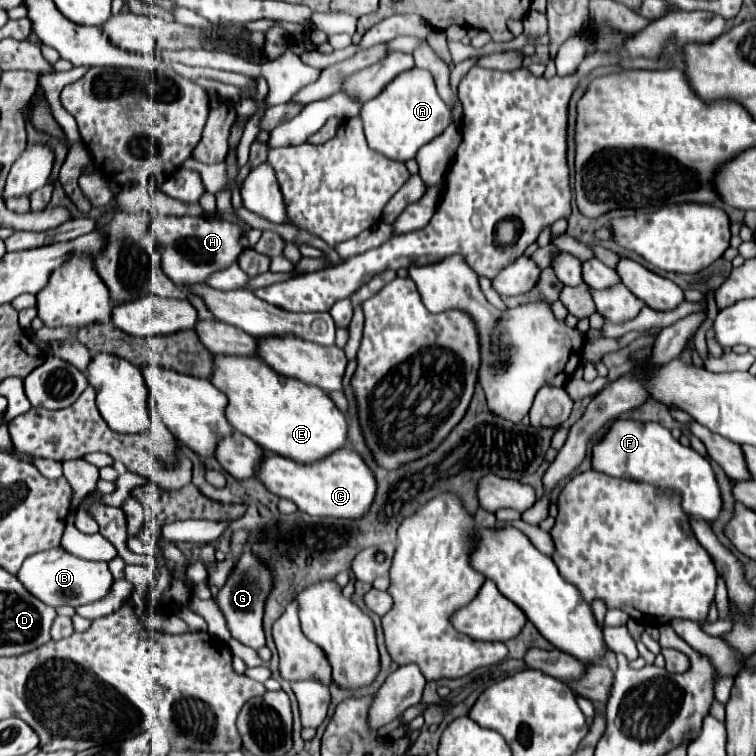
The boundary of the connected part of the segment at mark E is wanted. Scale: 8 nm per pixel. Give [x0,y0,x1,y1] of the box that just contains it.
[211,354,347,464]

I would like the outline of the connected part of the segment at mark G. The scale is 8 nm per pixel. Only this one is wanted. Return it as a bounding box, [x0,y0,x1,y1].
[217,554,269,650]

